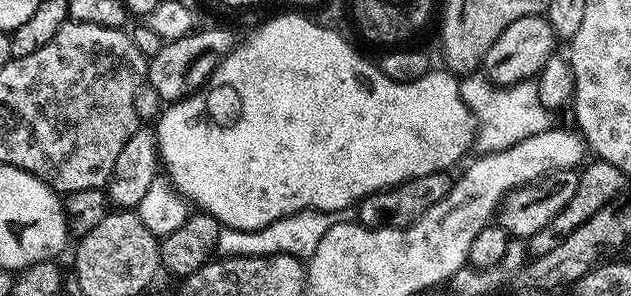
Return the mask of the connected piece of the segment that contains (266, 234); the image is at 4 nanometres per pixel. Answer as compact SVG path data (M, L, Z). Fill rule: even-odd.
M354 208L338 209L332 213L306 209L300 213L289 215L285 219L277 219L273 223L269 223L269 227L261 227L253 231L223 227L219 231L218 252L224 257L268 257L284 253L300 259L310 259L317 251L317 243L321 243L321 239L325 239L325 235L329 235L329 231L333 231L333 227L346 221L355 221L356 217L357 213Z

